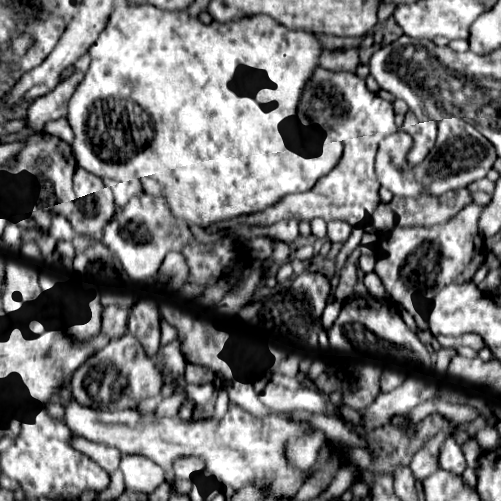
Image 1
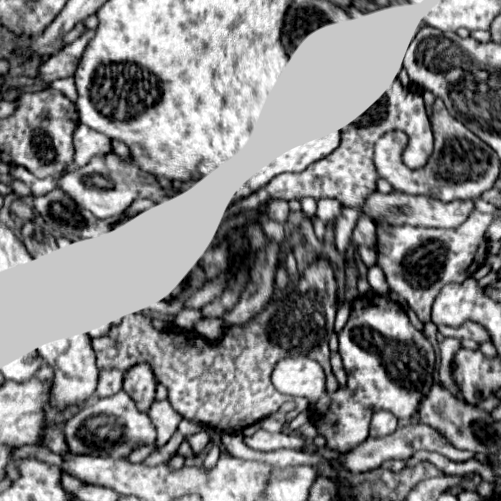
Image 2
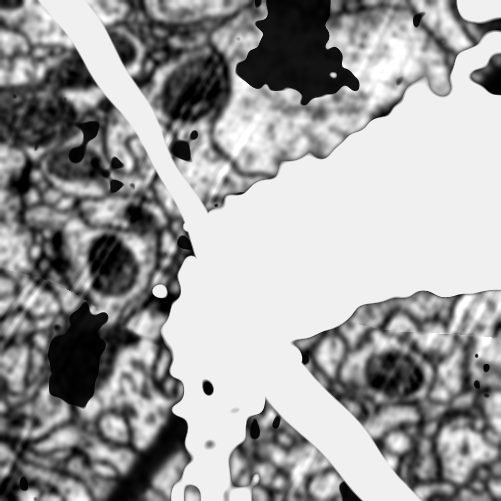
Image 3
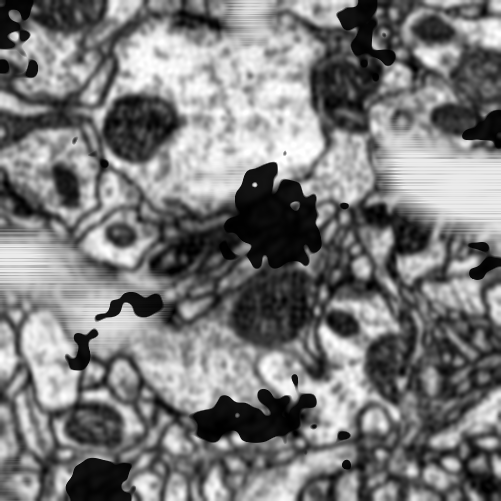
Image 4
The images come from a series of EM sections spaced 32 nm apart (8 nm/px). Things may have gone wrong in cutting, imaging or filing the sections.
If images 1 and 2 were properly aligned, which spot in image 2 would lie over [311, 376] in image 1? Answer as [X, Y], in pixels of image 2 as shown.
[299, 422]

